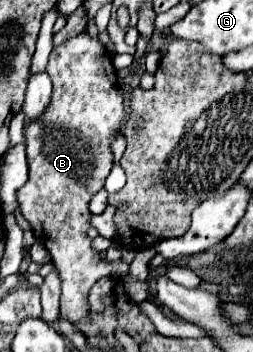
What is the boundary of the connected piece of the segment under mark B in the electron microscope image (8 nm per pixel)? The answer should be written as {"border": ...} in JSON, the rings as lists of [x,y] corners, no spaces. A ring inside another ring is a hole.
{"border":[[[82,32],[64,44],[54,46],[50,60],[48,60],[48,74],[52,78],[52,98],[46,106],[44,114],[36,118],[34,122],[28,122],[24,126],[24,144],[28,154],[28,168],[30,178],[26,186],[18,192],[20,212],[28,220],[36,242],[44,244],[46,250],[52,256],[52,262],[60,274],[62,282],[62,296],[60,296],[60,318],[68,320],[74,328],[78,324],[86,324],[90,320],[90,306],[88,306],[88,292],[94,286],[94,282],[102,276],[124,276],[128,274],[128,266],[120,264],[120,260],[110,262],[100,258],[100,254],[92,248],[92,238],[88,238],[90,218],[92,212],[88,208],[90,198],[104,188],[104,180],[112,170],[114,154],[112,154],[112,138],[118,130],[122,130],[124,122],[124,92],[118,86],[116,70],[112,66],[112,58],[102,50],[102,44],[98,40],[92,40],[88,32]]]}

